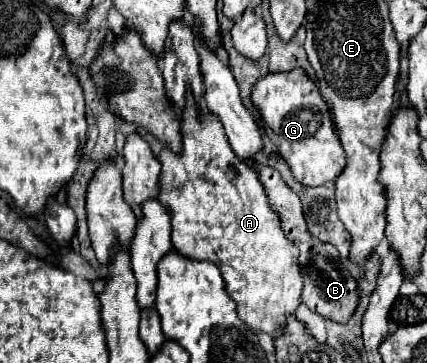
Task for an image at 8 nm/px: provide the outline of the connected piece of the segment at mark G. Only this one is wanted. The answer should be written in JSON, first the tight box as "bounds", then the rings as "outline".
{"bounds":[252,68,344,186],"outline":[[[302,68],[290,72],[268,72],[252,88],[252,102],[260,110],[264,130],[278,146],[282,158],[290,164],[292,174],[304,186],[320,186],[334,182],[344,170],[344,148],[334,132],[328,104],[322,100],[320,90]]]}

